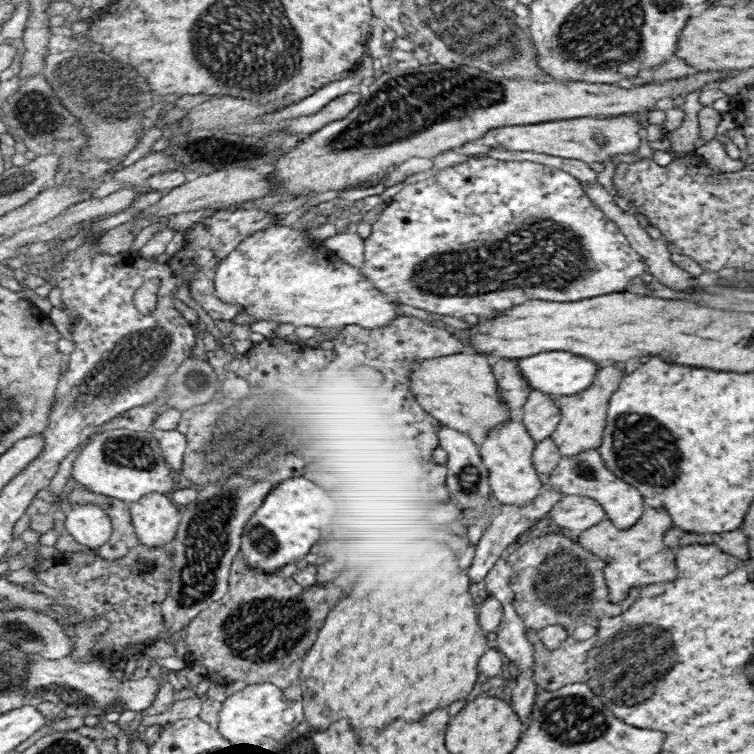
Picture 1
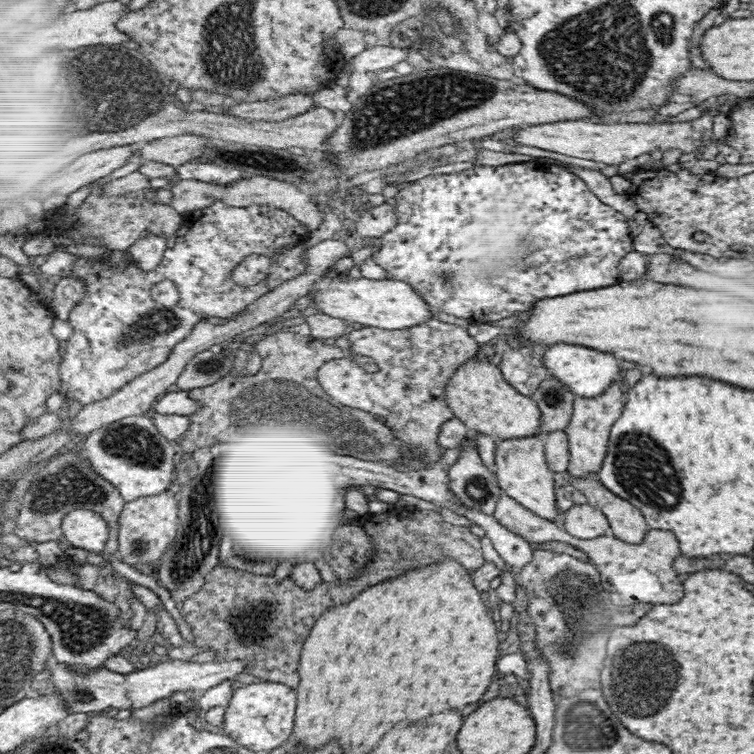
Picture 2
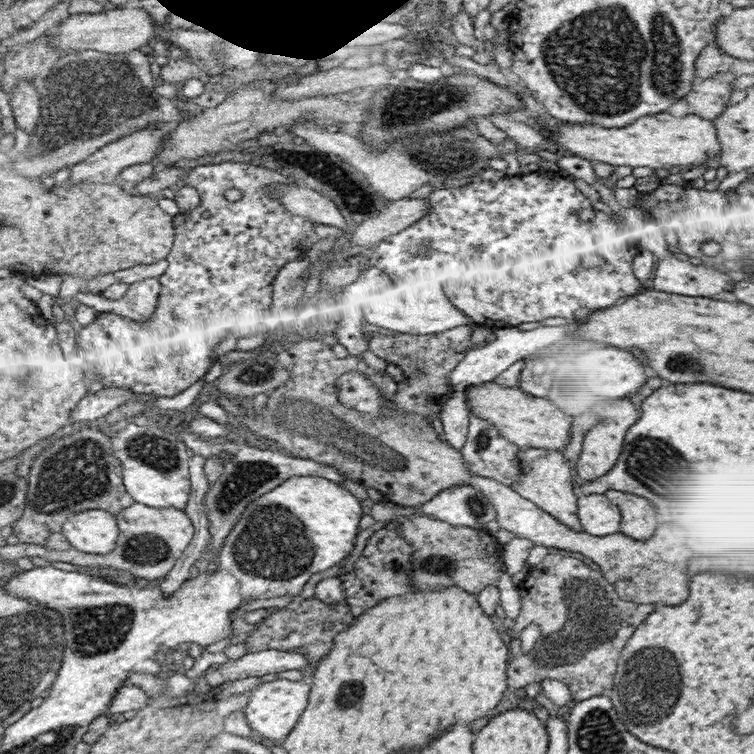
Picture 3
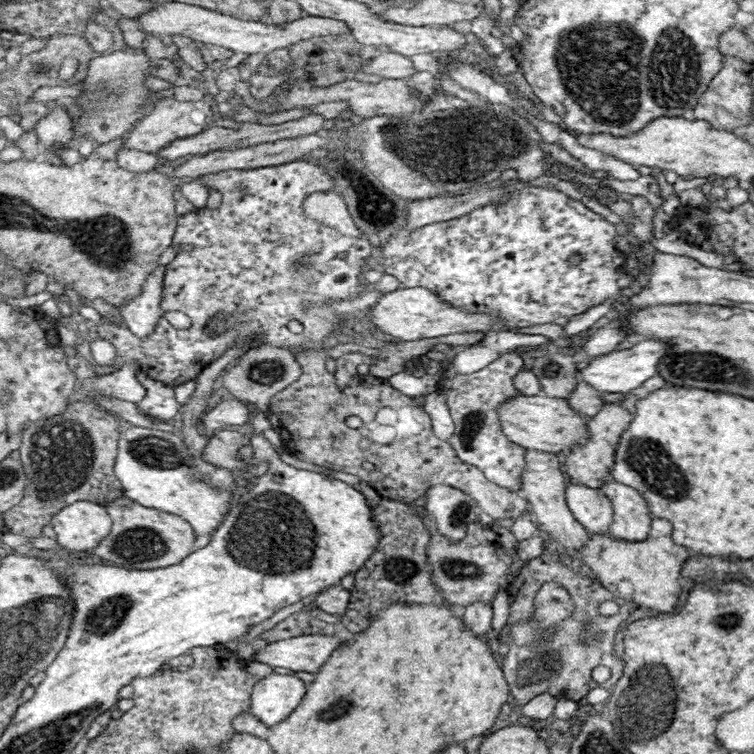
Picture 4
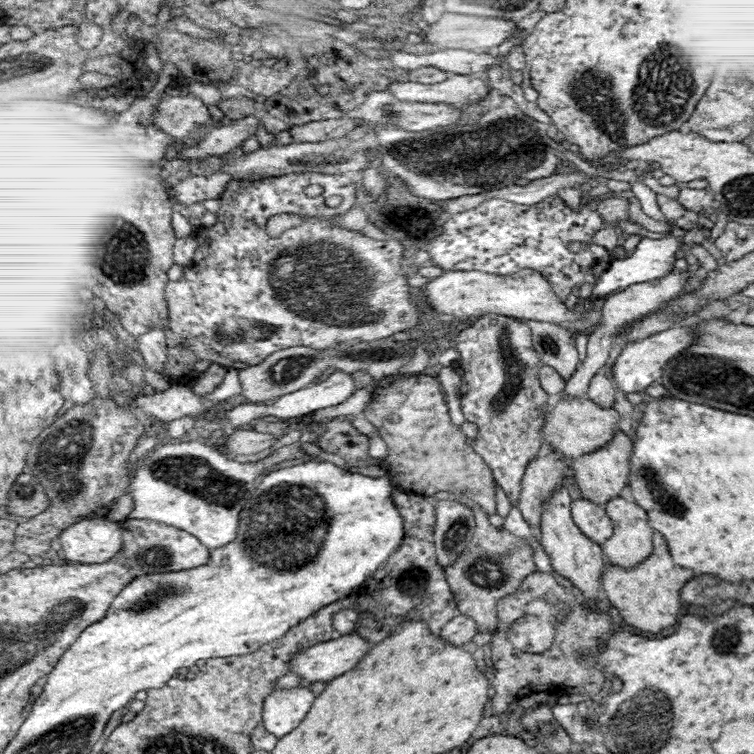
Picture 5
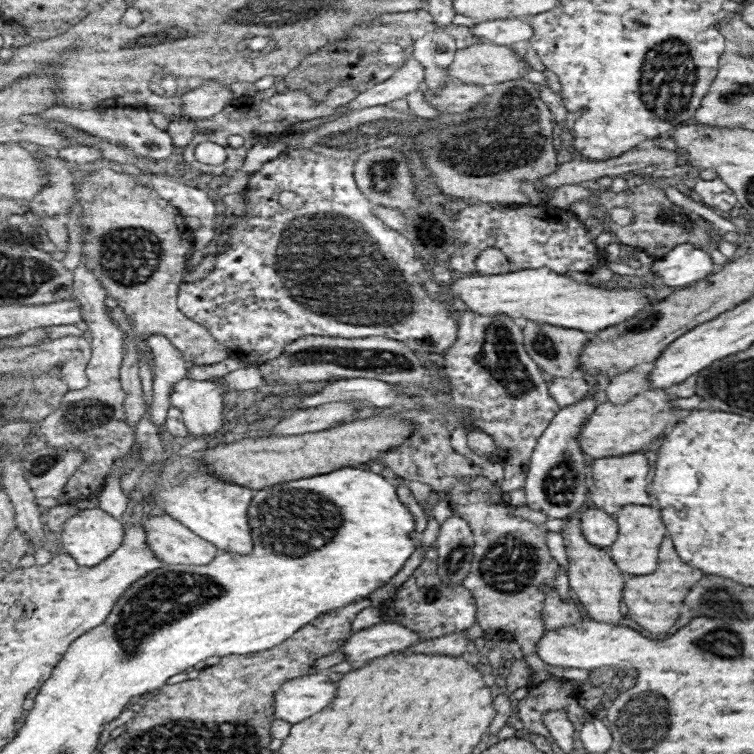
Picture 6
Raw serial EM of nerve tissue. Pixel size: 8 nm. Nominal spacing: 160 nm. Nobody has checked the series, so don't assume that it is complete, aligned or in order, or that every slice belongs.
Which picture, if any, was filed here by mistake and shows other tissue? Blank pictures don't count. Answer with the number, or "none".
none

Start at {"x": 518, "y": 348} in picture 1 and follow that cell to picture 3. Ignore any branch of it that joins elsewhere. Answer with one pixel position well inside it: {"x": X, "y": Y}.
{"x": 725, "y": 343}

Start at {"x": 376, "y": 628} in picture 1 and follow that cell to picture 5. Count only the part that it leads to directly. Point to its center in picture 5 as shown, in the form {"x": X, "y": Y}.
{"x": 375, "y": 730}

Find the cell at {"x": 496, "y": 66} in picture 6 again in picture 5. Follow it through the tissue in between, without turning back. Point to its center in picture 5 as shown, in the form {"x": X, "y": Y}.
{"x": 461, "y": 90}

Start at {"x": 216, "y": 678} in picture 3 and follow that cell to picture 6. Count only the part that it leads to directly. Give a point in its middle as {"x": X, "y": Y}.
{"x": 385, "y": 639}

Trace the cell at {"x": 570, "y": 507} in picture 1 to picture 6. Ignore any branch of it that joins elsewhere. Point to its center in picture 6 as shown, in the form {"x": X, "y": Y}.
{"x": 600, "y": 530}

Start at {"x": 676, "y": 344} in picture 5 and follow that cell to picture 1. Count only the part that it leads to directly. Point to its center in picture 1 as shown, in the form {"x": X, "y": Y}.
{"x": 559, "y": 373}

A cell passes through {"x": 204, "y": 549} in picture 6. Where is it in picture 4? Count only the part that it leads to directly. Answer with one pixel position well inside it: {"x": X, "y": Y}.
{"x": 144, "y": 538}

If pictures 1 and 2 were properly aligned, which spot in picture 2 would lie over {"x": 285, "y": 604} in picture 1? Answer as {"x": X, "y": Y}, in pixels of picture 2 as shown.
{"x": 276, "y": 596}

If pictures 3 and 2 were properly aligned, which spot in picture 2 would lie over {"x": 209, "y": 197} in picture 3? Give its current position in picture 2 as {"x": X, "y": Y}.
{"x": 215, "y": 193}

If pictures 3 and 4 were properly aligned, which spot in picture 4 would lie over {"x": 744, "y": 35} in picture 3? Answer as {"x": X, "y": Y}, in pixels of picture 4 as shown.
{"x": 750, "y": 35}

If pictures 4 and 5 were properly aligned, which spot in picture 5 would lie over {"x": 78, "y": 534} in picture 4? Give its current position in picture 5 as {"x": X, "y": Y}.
{"x": 82, "y": 550}

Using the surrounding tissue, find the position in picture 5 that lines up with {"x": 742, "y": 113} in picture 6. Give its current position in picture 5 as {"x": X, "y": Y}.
{"x": 731, "y": 122}

